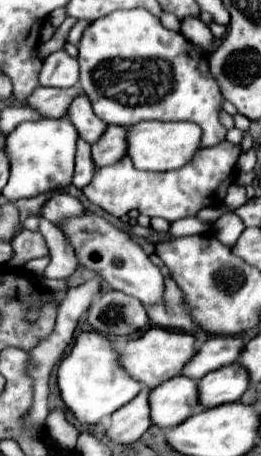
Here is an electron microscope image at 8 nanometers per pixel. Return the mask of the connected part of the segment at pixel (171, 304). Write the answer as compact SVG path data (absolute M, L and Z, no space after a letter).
M172 277L164 279L164 303L154 305L154 309L146 307L146 313L150 315L150 321L158 327L164 329L178 329L186 333L204 333L188 315L184 301L182 301L182 291L174 283Z

